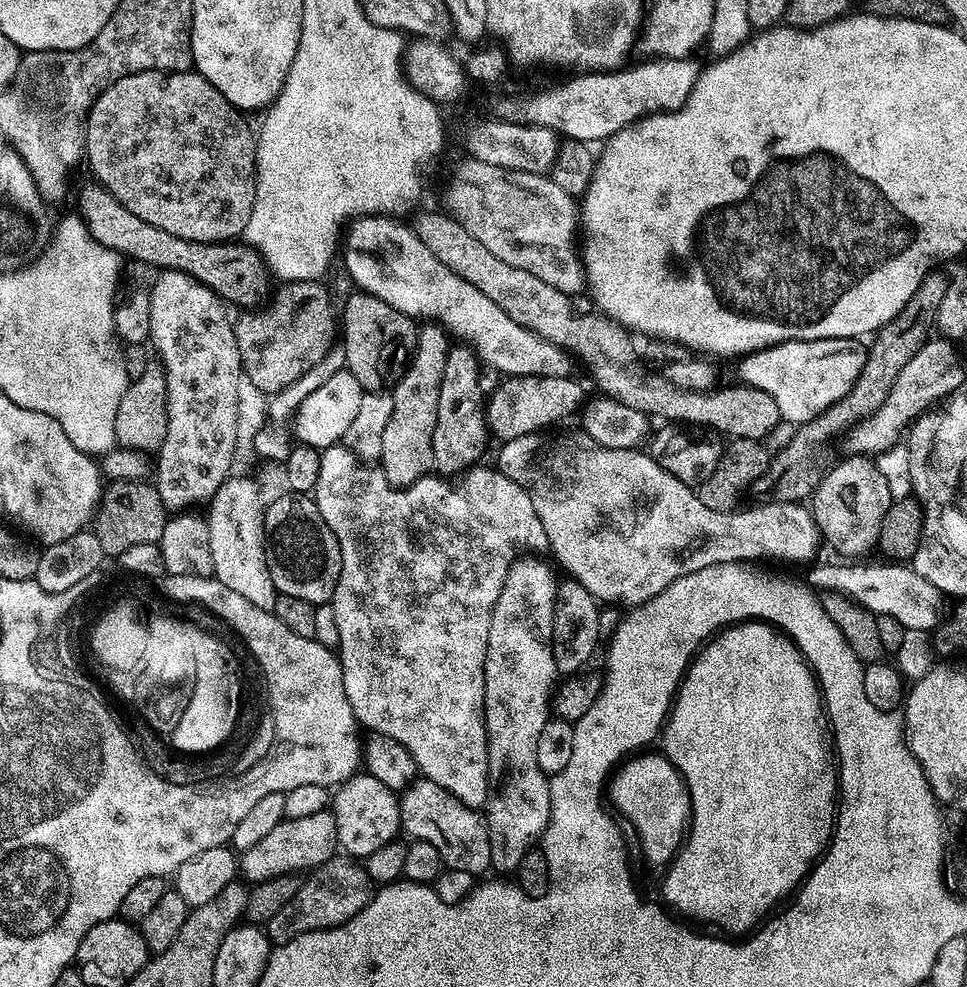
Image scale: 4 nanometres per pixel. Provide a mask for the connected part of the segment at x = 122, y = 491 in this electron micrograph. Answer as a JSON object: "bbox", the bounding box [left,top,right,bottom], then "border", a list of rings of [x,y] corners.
{"bbox":[94,480,169,558],"border":[[[113,480],[103,491],[94,517],[94,531],[98,542],[102,542],[105,557],[119,558],[122,550],[130,550],[130,546],[159,544],[169,517],[169,509],[164,507],[158,490],[151,483]]]}

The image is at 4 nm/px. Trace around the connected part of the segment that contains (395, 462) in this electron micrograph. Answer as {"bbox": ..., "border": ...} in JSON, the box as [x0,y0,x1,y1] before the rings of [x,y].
{"bbox":[378,322,450,488],"border":[[[436,322],[421,323],[416,333],[416,347],[401,371],[405,372],[396,388],[391,389],[394,410],[382,433],[382,454],[378,463],[388,481],[397,488],[407,488],[427,475],[431,469],[428,467],[433,467],[434,422],[438,422],[438,393],[442,391],[442,373],[446,370],[449,347],[450,336],[445,329]]]}

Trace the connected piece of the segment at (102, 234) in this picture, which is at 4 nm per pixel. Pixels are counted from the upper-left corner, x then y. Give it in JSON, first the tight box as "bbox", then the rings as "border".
{"bbox":[76,183,274,310],"border":[[[91,183],[81,190],[76,204],[80,207],[78,209],[80,219],[84,221],[84,225],[88,227],[92,237],[102,246],[119,252],[121,257],[128,259],[129,256],[130,259],[137,260],[140,264],[149,264],[150,267],[156,268],[155,270],[190,274],[190,278],[202,282],[210,290],[214,290],[214,294],[219,296],[221,300],[229,305],[237,304],[238,307],[244,308],[240,310],[255,309],[255,304],[260,304],[267,298],[268,287],[274,282],[274,276],[259,249],[252,247],[247,242],[207,244],[206,242],[190,242],[186,238],[174,238],[174,234],[166,234],[166,230],[158,230],[154,226],[142,222],[142,218],[138,218],[138,214],[130,214],[130,210],[126,210],[126,206],[122,206],[122,202],[118,202],[118,198],[111,196],[103,184]]]}

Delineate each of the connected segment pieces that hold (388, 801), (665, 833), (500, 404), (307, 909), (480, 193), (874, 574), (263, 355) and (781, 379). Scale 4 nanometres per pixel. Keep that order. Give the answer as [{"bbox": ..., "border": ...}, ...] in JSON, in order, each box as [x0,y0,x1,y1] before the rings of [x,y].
[{"bbox":[330,774,401,858],"border":[[[357,774],[335,789],[330,800],[330,811],[336,819],[336,842],[349,857],[363,858],[382,850],[390,841],[401,835],[400,801],[378,778]]]},{"bbox":[614,758,686,860],"border":[[[644,758],[634,764],[630,764],[622,776],[616,776],[616,788],[614,796],[618,802],[618,822],[636,822],[646,852],[652,860],[664,860],[672,852],[672,848],[678,842],[684,816],[686,816],[686,796],[684,790],[674,776],[674,772],[668,768],[666,762],[658,758]]]},{"bbox":[485,375,583,442],"border":[[[542,375],[512,376],[502,384],[486,402],[485,417],[491,435],[505,442],[524,435],[540,432],[542,428],[566,417],[583,403],[582,388],[573,377],[550,378]]]},{"bbox":[266,858,370,945],"border":[[[333,858],[327,860],[319,868],[311,869],[303,877],[303,884],[296,894],[282,908],[278,914],[274,914],[266,923],[266,931],[269,940],[273,945],[284,944],[287,940],[292,940],[295,936],[301,936],[307,932],[317,932],[327,928],[341,928],[354,914],[364,911],[364,908],[370,902],[370,881],[363,867],[352,858]]]},{"bbox":[452,159,586,294],"border":[[[467,159],[452,184],[454,218],[494,258],[542,278],[569,294],[586,288],[586,264],[576,249],[576,223],[581,223],[577,201],[544,174],[486,166]]]},{"bbox":[807,562,942,632],"border":[[[880,562],[880,565],[860,563],[821,563],[822,566],[813,568],[807,583],[822,592],[837,592],[877,616],[892,617],[907,631],[930,632],[935,629],[942,616],[942,594],[926,578],[922,578],[911,566],[898,562]]]},{"bbox":[234,280,338,394],"border":[[[293,280],[285,285],[286,292],[284,297],[277,302],[276,306],[272,310],[268,310],[262,314],[259,312],[253,314],[244,314],[244,316],[239,321],[235,321],[234,327],[236,330],[236,341],[238,342],[238,350],[240,351],[240,366],[242,372],[249,376],[250,381],[254,382],[254,386],[260,389],[265,394],[273,394],[275,392],[280,392],[284,387],[290,386],[292,382],[297,382],[308,370],[313,369],[318,362],[322,361],[322,358],[326,357],[328,351],[331,350],[333,345],[337,343],[338,340],[338,320],[332,317],[332,296],[323,288],[323,283],[320,280]]]},{"bbox":[736,340,865,426],"border":[[[783,340],[781,344],[772,344],[769,348],[760,348],[739,357],[736,372],[739,383],[749,384],[758,390],[766,390],[774,402],[778,402],[781,421],[799,426],[810,422],[822,410],[834,406],[854,386],[858,374],[864,365],[865,353],[855,348],[852,340]]]}]

